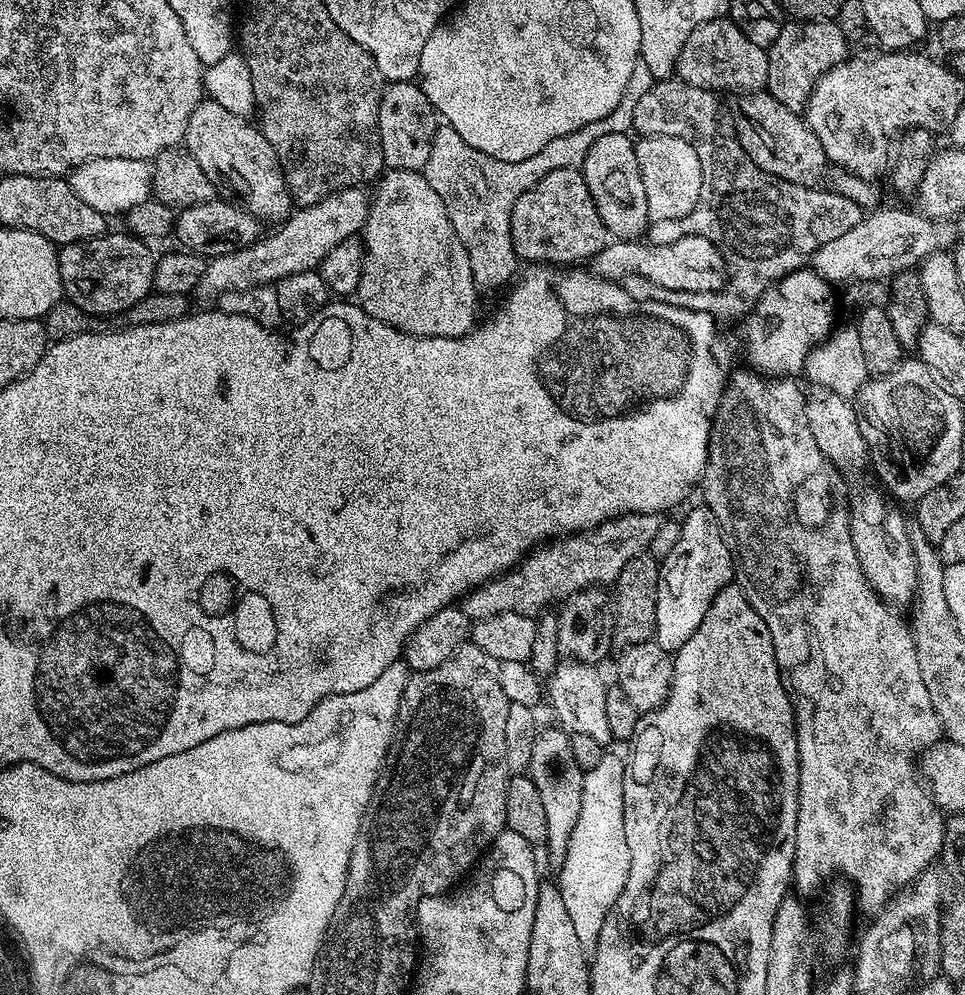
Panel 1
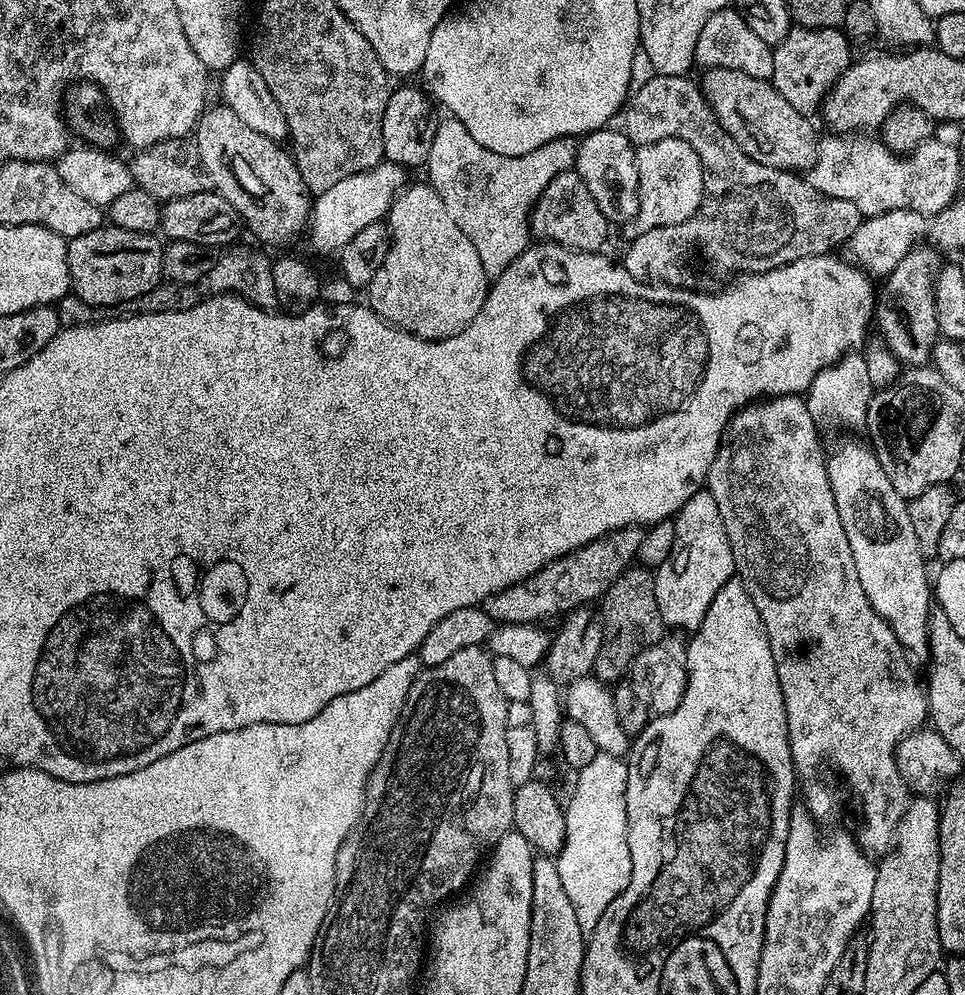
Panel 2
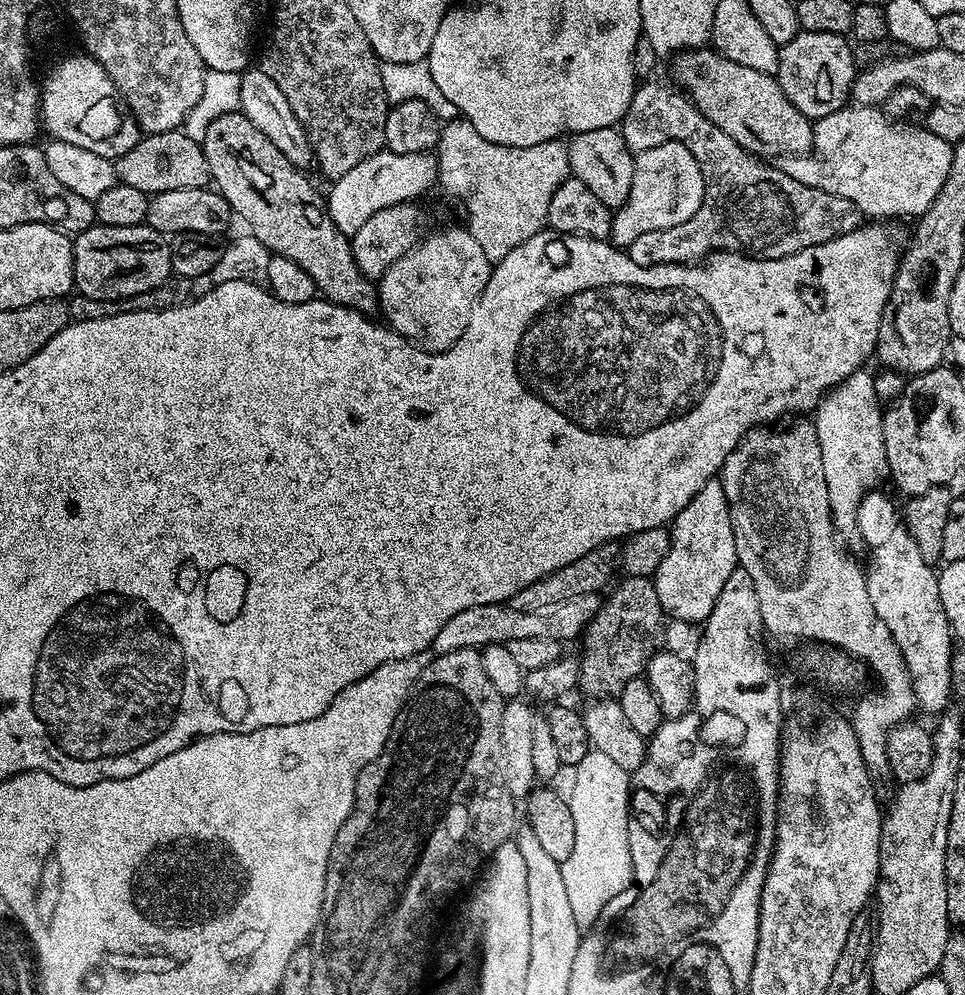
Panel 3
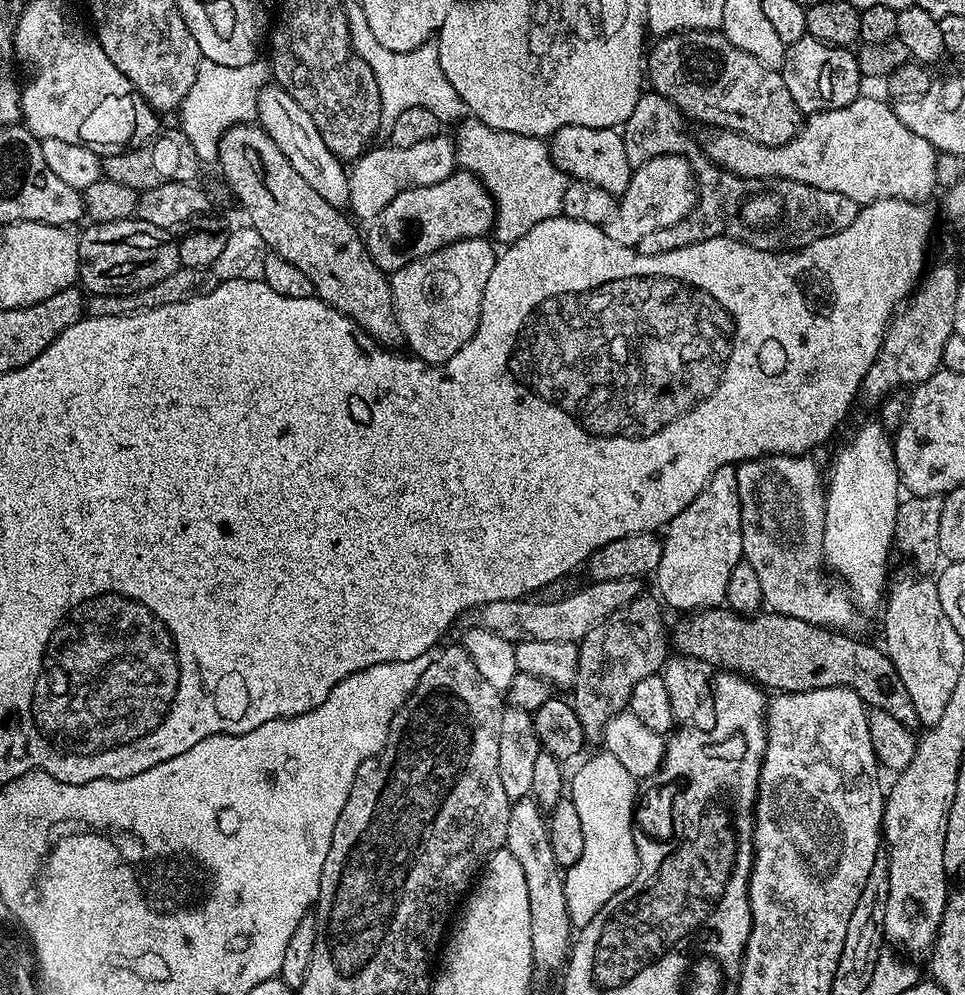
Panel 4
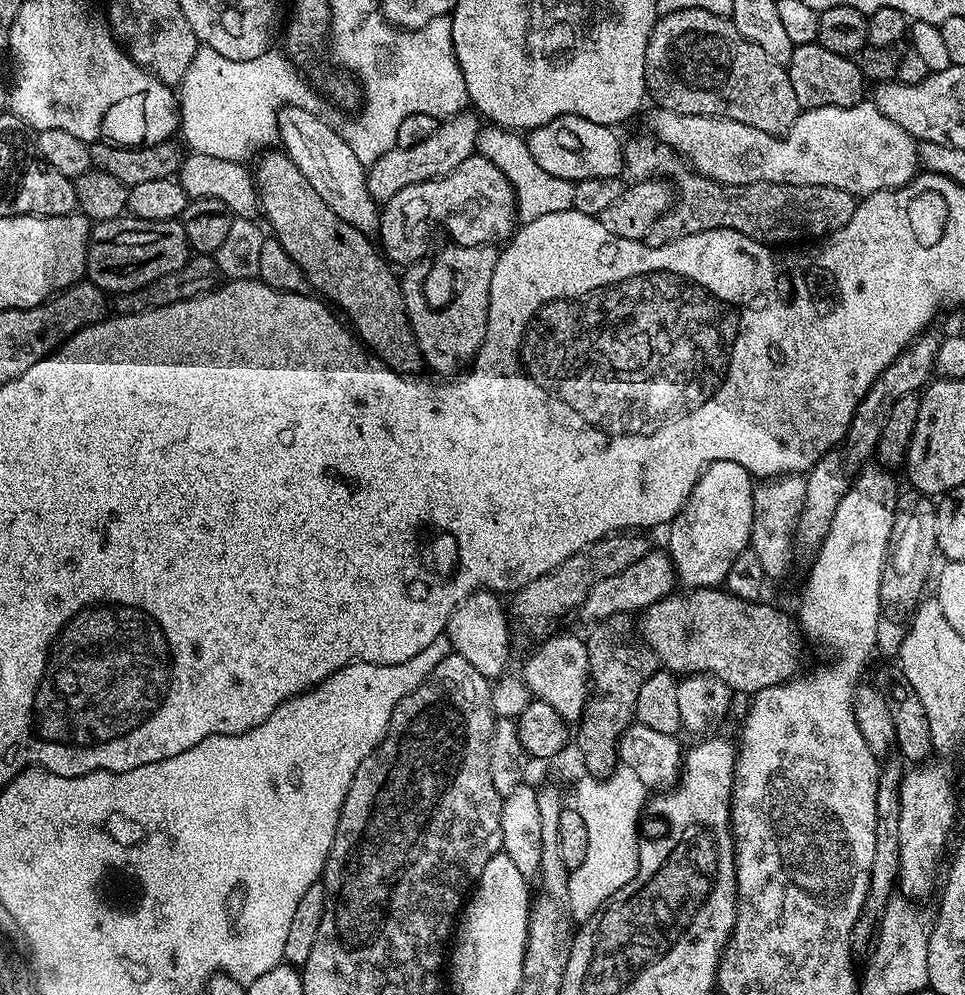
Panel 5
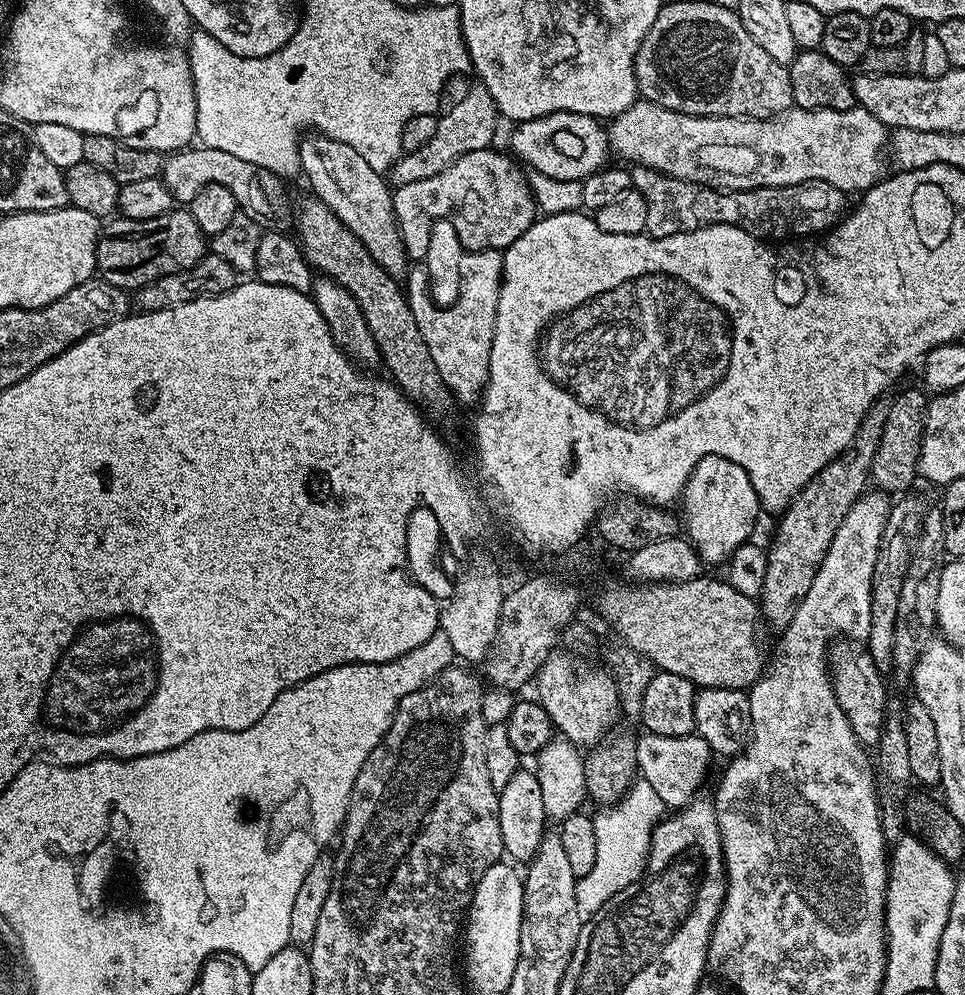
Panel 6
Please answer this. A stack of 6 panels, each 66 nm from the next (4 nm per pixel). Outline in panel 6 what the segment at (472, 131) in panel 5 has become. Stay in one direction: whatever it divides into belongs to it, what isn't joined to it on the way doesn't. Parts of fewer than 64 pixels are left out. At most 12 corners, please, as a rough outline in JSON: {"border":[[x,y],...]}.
{"border":[[474,84],[430,142],[397,160],[393,185],[422,182],[489,147],[500,116]]}

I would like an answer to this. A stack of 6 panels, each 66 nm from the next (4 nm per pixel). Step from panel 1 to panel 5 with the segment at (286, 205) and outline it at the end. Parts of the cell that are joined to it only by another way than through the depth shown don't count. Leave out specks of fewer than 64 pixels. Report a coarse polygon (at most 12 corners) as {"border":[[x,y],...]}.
{"border":[[287,152],[254,168],[271,235],[395,372],[425,367],[397,269]]}

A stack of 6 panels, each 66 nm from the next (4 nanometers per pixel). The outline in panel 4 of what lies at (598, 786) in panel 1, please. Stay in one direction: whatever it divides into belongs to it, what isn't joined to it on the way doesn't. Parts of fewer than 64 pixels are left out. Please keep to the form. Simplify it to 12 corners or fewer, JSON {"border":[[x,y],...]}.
{"border":[[609,752],[570,776],[582,858],[562,876],[573,929],[638,874],[638,782]]}

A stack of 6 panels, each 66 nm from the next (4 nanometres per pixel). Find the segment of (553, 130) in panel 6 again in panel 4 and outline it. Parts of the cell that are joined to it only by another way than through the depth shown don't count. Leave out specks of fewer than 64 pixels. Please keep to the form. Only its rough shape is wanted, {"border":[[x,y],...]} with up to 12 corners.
{"border":[[567,124],[552,161],[572,180],[619,194],[633,174],[615,128]]}

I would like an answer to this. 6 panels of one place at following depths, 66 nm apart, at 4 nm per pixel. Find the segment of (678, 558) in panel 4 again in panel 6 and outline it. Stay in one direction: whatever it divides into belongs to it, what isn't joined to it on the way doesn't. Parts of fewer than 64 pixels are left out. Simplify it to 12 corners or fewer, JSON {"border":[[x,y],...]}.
{"border":[[710,454],[682,493],[682,532],[705,565],[749,543],[760,499]]}

